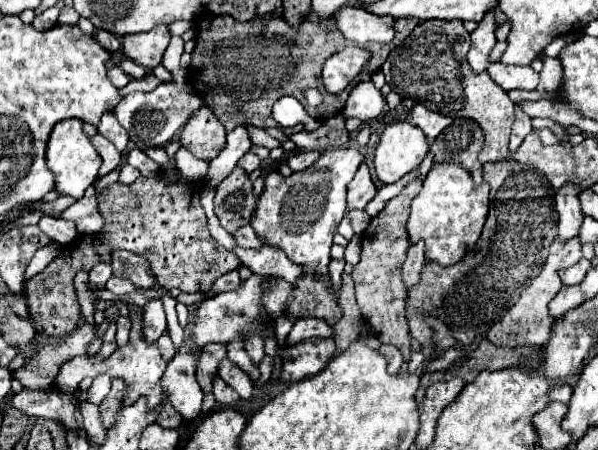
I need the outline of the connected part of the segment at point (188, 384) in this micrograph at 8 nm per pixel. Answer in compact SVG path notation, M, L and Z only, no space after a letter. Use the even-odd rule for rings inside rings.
M184 341L180 353L176 353L176 357L168 363L160 381L164 395L184 421L194 421L200 415L200 405L204 397L194 373L196 355L192 353L190 341Z

